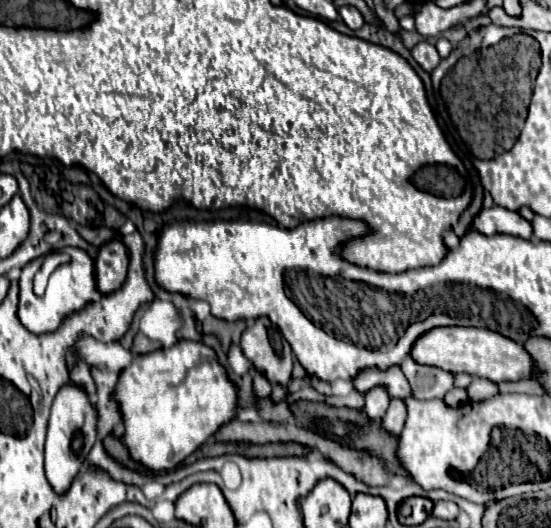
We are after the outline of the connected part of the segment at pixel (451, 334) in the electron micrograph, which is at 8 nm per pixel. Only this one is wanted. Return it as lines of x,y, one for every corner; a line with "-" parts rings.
444,326
432,328
424,332
424,336
416,338
410,352
412,360
424,366
436,366
446,372
466,372
470,376
480,376
492,382
516,382
520,378
532,378
532,358
524,350
522,344
500,336
498,332
486,328
460,328
460,326

